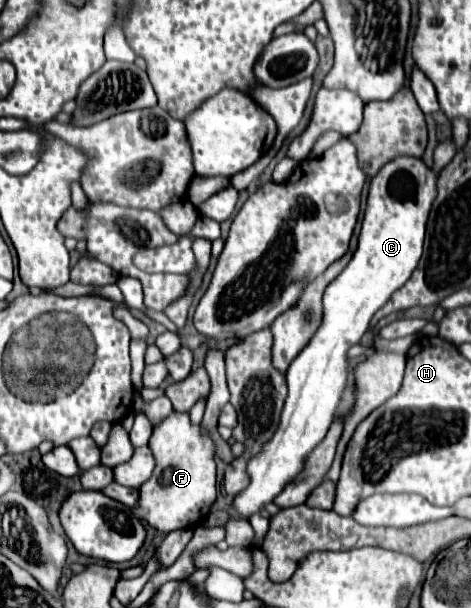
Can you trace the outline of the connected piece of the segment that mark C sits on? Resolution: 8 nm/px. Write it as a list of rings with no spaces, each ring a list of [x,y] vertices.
[[[400,156],[384,166],[380,176],[372,178],[358,250],[342,274],[328,284],[322,298],[322,322],[286,372],[288,396],[272,440],[248,460],[246,470],[250,484],[232,504],[232,510],[240,518],[250,520],[250,516],[260,514],[266,504],[274,502],[274,498],[304,472],[308,454],[324,440],[348,384],[348,350],[360,342],[370,328],[372,316],[400,286],[404,286],[418,266],[426,220],[434,198],[436,176],[432,176],[430,168],[426,168],[420,158]]]

